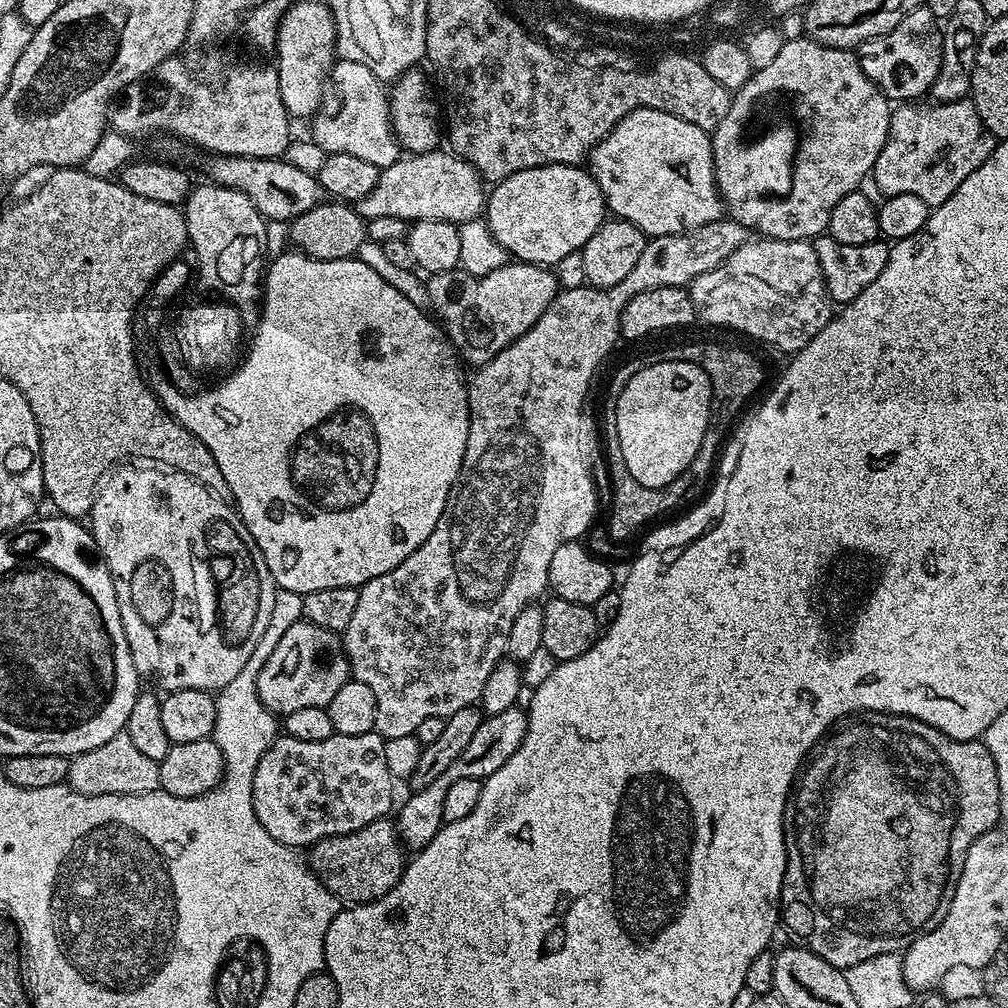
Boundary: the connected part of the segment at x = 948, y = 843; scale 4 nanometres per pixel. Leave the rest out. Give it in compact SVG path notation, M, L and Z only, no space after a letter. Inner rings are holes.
M858 712L855 716L843 716L841 720L836 720L829 726L827 732L817 740L814 747L808 751L807 757L796 777L796 783L788 797L788 805L784 807L784 845L786 846L786 870L784 871L784 881L780 891L780 918L783 927L788 927L794 935L797 936L799 943L803 947L809 948L814 954L821 956L830 966L846 970L850 966L858 966L858 962L866 962L866 958L881 956L887 952L899 953L908 947L909 938L915 938L922 932L929 932L930 929L936 928L938 922L946 914L948 904L952 901L952 895L956 889L958 878L962 874L962 862L966 858L966 850L982 834L993 831L1000 820L1000 791L998 790L998 778L996 777L996 767L986 750L986 746L980 740L951 740L946 734L942 734L934 726L930 726L921 720L915 720L912 716L895 716L889 712Z

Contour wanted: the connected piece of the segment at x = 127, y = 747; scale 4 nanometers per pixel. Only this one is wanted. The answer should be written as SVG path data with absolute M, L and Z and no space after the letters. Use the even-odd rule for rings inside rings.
M125 730L114 734L114 738L110 738L110 742L102 742L102 746L71 757L66 783L78 794L87 796L97 796L98 794L137 796L147 792L159 792L161 791L160 761L146 758L146 754L140 753L134 747L130 734Z

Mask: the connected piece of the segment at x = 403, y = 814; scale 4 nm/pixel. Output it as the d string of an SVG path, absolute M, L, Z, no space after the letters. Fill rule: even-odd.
M517 706L510 710L502 710L502 714L493 716L485 715L480 721L474 738L470 738L466 750L458 754L454 766L450 766L450 770L444 771L439 778L434 778L430 786L415 789L411 793L413 796L401 806L398 831L405 849L425 848L434 838L434 834L438 834L438 830L444 827L442 805L444 805L447 792L450 791L450 786L454 786L458 778L474 778L483 781L484 777L494 774L494 770L498 770L498 766L502 766L502 762L506 762L506 758L510 758L514 750L522 746L522 738L526 738L527 729L528 714L523 707Z

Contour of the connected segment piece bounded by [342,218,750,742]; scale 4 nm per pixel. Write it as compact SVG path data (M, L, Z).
M721 218L710 222L706 226L696 228L692 232L679 232L669 236L654 236L649 239L648 245L642 250L642 258L638 258L634 270L622 278L622 282L617 282L615 286L609 288L593 288L585 286L582 288L566 288L557 291L554 302L506 350L502 350L490 362L479 365L476 372L471 373L467 381L468 386L468 445L464 451L464 461L460 467L460 476L456 479L456 484L448 495L446 506L442 510L442 518L438 518L438 526L394 570L386 574L378 574L378 578L370 578L370 582L360 585L358 594L358 607L354 609L354 615L350 618L350 626L342 634L342 645L344 653L348 656L348 666L351 675L360 680L373 690L377 699L377 718L375 731L384 737L385 741L404 740L411 737L422 726L425 718L438 718L453 716L458 710L471 708L477 703L482 694L482 686L486 686L486 680L490 678L490 673L494 666L498 666L500 660L505 659L508 651L508 639L510 638L510 626L514 626L514 618L527 604L535 604L541 598L543 592L549 591L548 579L550 578L550 561L554 558L554 553L558 551L558 546L570 544L581 539L580 535L587 533L593 527L592 519L596 516L596 480L592 477L592 436L588 433L588 416L584 413L584 403L588 400L588 387L592 384L592 379L596 376L596 371L600 368L600 363L607 358L615 346L616 340L621 339L620 319L626 310L626 306L632 298L642 294L646 290L655 288L683 288L691 285L694 278L714 270L734 250L738 250L750 239L749 229L742 227L737 220L731 218Z

